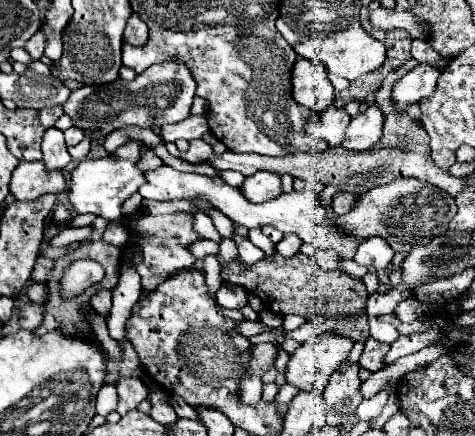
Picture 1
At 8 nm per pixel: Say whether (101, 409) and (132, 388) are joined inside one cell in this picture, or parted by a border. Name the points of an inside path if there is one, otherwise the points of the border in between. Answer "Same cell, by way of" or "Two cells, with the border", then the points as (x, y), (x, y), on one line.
Two cells, with the border (115, 384), (117, 394), (119, 395), (119, 405), (116, 411)

